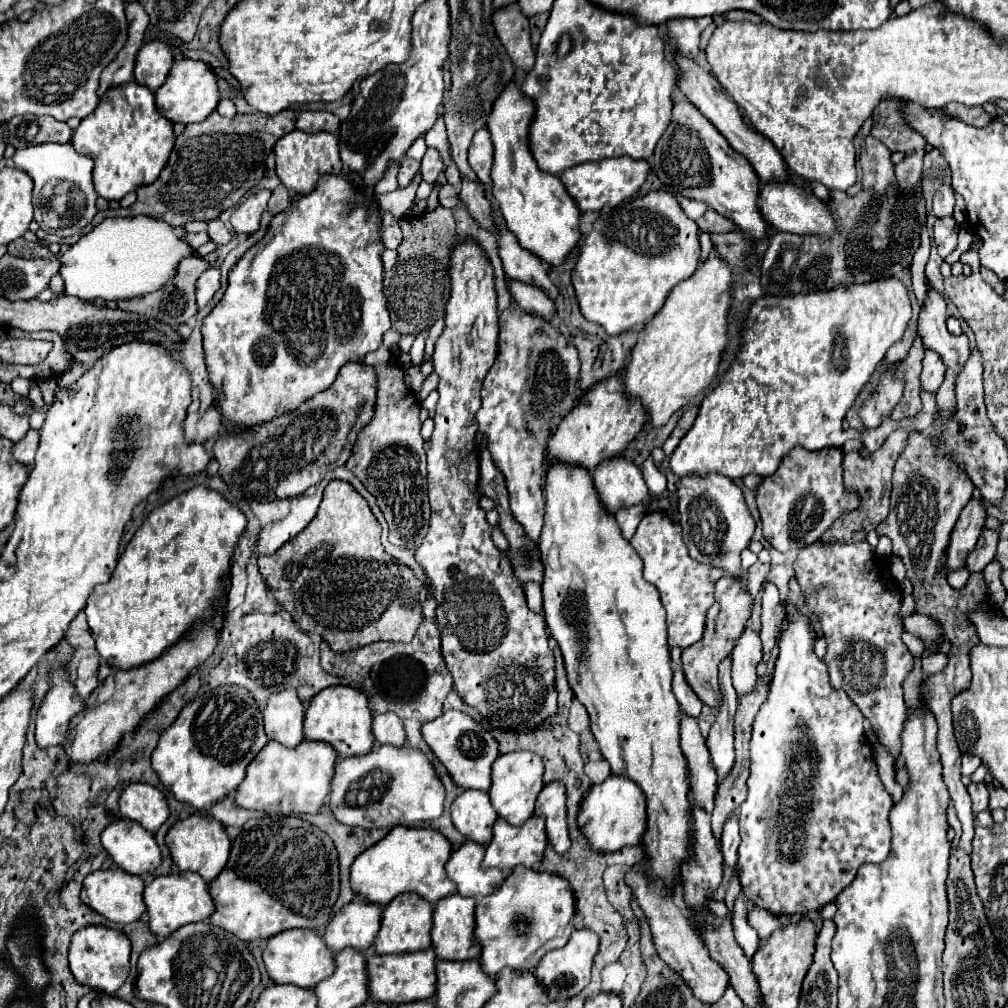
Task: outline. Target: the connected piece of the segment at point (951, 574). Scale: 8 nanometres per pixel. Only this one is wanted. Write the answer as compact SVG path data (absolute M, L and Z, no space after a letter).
M966 568L956 571L949 570L947 573L947 581L954 589L962 589L966 585L966 579L969 579L970 573Z

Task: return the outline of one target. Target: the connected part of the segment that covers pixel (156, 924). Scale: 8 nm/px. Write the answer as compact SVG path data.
M176 871L176 873L170 873L170 875L156 877L152 883L146 885L144 901L146 901L146 907L148 907L150 931L158 939L166 939L180 925L188 925L188 923L194 923L194 921L206 921L216 909L214 899L208 893L208 883L196 873L178 873Z

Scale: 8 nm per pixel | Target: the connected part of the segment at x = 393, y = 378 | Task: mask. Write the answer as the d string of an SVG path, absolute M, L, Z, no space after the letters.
M384 345L378 351L366 355L364 363L372 365L378 375L378 401L376 415L366 425L352 449L352 457L346 467L364 483L364 487L376 497L380 511L390 527L390 543L416 551L428 533L430 505L426 491L426 453L424 439L420 435L420 403L416 395L404 383L404 367L398 365L394 353Z

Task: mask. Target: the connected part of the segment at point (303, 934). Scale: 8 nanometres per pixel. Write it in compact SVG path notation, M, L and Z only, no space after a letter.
M288 929L268 939L264 947L264 965L274 983L292 983L312 989L316 983L328 979L334 971L334 953L314 929Z

